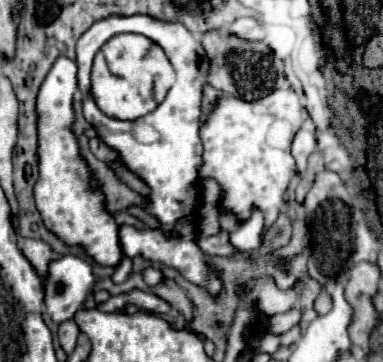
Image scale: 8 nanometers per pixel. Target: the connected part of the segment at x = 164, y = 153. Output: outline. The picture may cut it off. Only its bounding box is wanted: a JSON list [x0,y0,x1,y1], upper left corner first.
[77,16,223,296]

